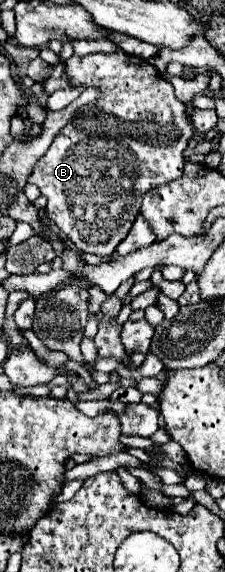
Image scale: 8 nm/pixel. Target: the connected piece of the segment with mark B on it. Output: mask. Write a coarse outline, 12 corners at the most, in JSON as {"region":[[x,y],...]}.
{"region":[[123,50],[71,56],[103,96],[29,182],[79,252],[111,256],[183,174],[185,104]]}

